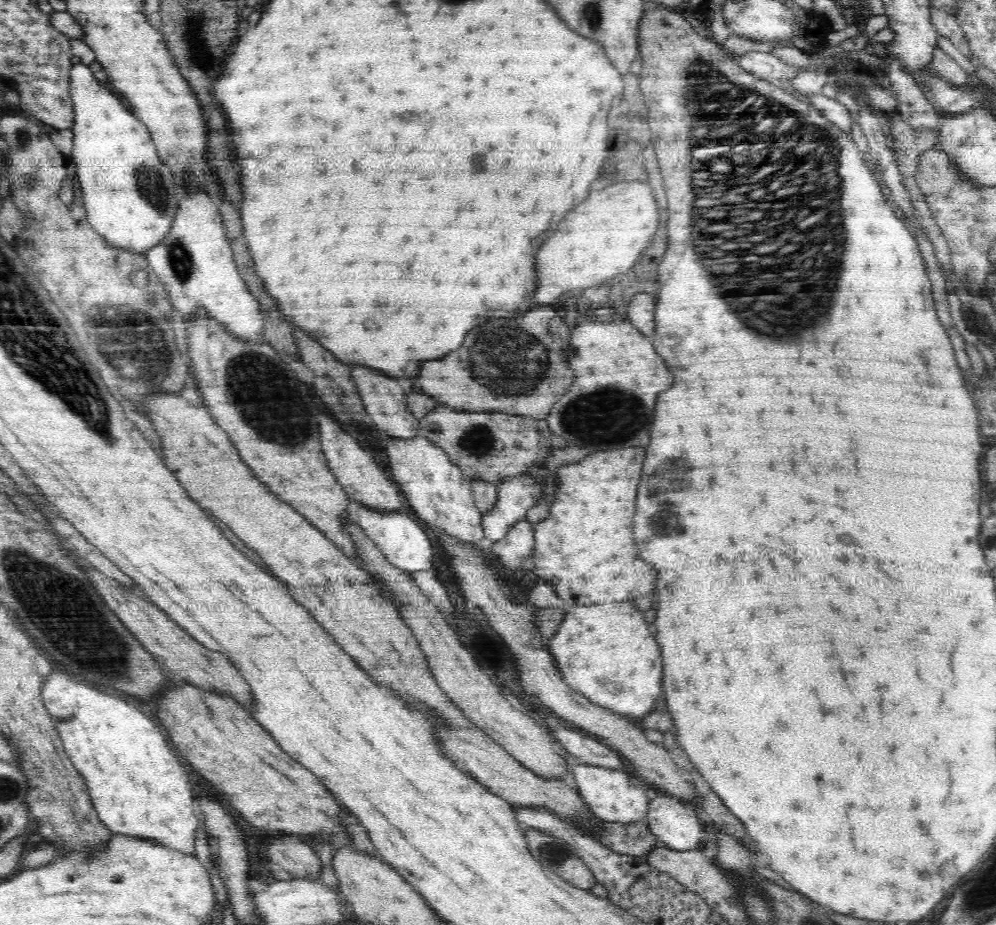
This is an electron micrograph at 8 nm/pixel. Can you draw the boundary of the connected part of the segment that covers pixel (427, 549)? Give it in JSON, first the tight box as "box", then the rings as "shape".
{"box":[356,504,434,573],"shape":[[[362,504],[356,514],[358,514],[358,526],[374,541],[388,562],[409,573],[432,570],[432,556],[434,556],[432,542],[416,520],[412,520],[410,516],[400,511],[374,511]]]}

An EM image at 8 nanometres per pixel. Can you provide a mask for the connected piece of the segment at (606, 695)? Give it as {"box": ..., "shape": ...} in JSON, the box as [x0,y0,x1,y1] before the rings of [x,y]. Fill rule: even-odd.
{"box":[547,602,662,716],"shape":[[[632,602],[570,608],[547,646],[566,684],[620,716],[650,713],[656,698],[662,694],[660,646],[648,632],[642,612]]]}

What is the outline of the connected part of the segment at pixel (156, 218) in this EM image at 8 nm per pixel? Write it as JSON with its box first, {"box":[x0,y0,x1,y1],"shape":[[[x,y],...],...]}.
{"box":[69,63,184,255],"shape":[[[84,63],[75,64],[69,72],[70,99],[75,108],[72,128],[73,151],[71,161],[76,167],[76,180],[81,186],[83,205],[90,226],[109,244],[110,248],[122,248],[130,253],[146,255],[150,248],[160,244],[172,228],[178,204],[182,203],[184,193],[173,183],[170,169],[156,156],[150,132],[136,120],[132,110],[122,98],[106,84],[94,78],[93,72]]]}

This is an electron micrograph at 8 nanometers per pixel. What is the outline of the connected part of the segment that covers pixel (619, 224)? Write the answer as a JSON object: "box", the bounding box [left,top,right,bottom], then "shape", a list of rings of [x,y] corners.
{"box":[533,182,659,306],"shape":[[[622,182],[592,192],[578,204],[538,250],[538,282],[533,298],[537,306],[552,306],[562,296],[581,293],[601,283],[629,275],[659,225],[659,214],[649,183]]]}

